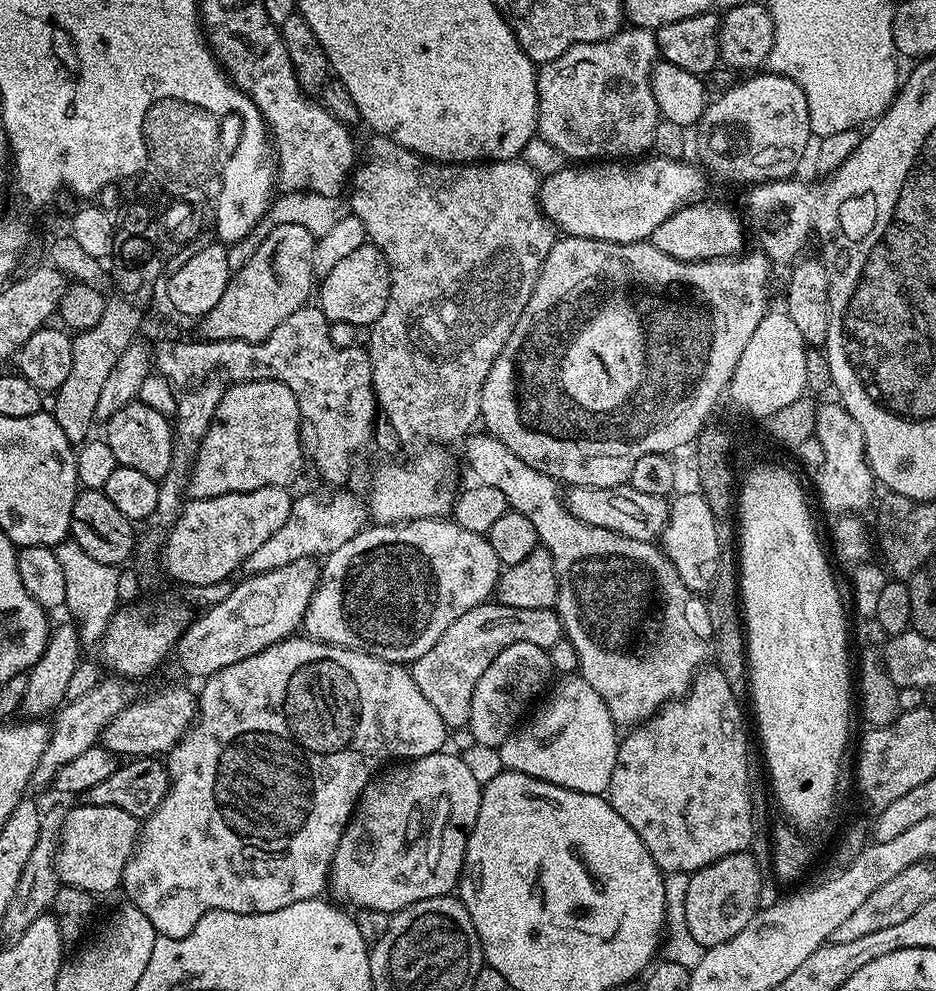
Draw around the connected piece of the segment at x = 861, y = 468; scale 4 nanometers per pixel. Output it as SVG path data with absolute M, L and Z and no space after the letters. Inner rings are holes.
M820 404L815 409L814 435L822 444L822 454L826 454L824 470L819 477L820 500L824 503L825 510L836 512L835 514L860 514L863 513L863 508L871 509L872 495L878 491L878 485L866 458L862 426L850 418L843 404Z

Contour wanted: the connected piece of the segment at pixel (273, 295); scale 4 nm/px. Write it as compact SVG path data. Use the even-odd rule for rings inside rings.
M280 225L257 250L240 270L231 273L231 280L218 299L218 304L206 313L199 321L199 335L205 340L241 340L242 342L262 342L270 330L276 329L281 322L286 322L294 310L305 307L309 303L308 295L314 292L314 273L312 259L317 238L305 227Z

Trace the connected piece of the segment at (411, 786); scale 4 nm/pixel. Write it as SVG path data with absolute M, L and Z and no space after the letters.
M448 750L426 754L416 760L385 767L383 771L372 777L372 781L364 787L359 800L356 802L356 811L352 813L352 819L349 820L346 830L342 834L342 842L338 844L338 850L334 852L330 873L330 892L336 896L341 896L344 900L349 900L352 906L356 908L382 910L389 914L401 912L406 906L410 906L414 902L422 902L426 898L438 898L455 893L460 883L460 871L464 868L464 855L466 854L468 839L478 818L481 791L482 780L476 777L475 770L462 757L451 756Z

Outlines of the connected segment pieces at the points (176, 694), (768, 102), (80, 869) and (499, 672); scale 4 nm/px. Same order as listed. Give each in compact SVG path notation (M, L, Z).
M166 688L145 700L133 699L131 704L110 718L110 722L106 722L98 741L99 747L105 748L117 758L163 757L196 723L197 711L197 693L188 688Z
M764 70L749 76L752 76L749 80L726 89L717 100L715 97L709 103L698 125L699 159L709 173L717 172L722 179L733 180L736 184L744 184L743 186L764 184L767 180L787 180L799 166L800 155L807 150L808 140L813 139L806 94L802 94L802 86L798 86L796 80L780 76L777 72Z
M81 803L81 808L68 810L64 815L64 825L60 827L60 851L56 854L56 870L60 873L61 885L81 888L84 892L99 894L112 892L124 883L126 862L132 859L136 850L136 841L140 835L141 825L126 810L118 810L118 806L98 806Z
M514 642L514 646L506 646L506 650L502 650L490 666L486 666L486 674L482 674L474 686L467 731L472 731L473 738L482 747L499 749L506 738L516 731L525 713L533 707L532 699L549 687L553 676L552 663L545 649L530 642Z

